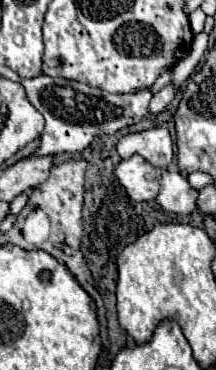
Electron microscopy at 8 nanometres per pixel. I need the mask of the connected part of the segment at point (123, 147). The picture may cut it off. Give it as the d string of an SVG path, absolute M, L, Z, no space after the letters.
M154 127L140 133L124 135L118 141L118 155L130 159L132 155L142 155L150 165L166 169L172 161L172 139L166 127Z

